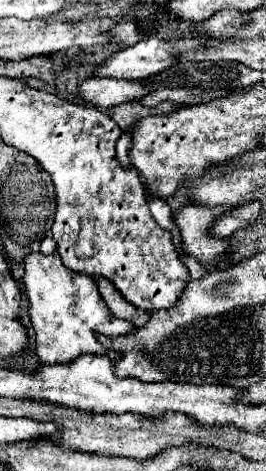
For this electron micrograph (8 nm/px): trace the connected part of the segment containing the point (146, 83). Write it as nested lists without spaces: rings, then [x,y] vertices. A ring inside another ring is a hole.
[[[88,78],[80,86],[80,96],[98,106],[116,106],[128,100],[138,100],[150,92],[150,80],[114,80],[114,78]]]

